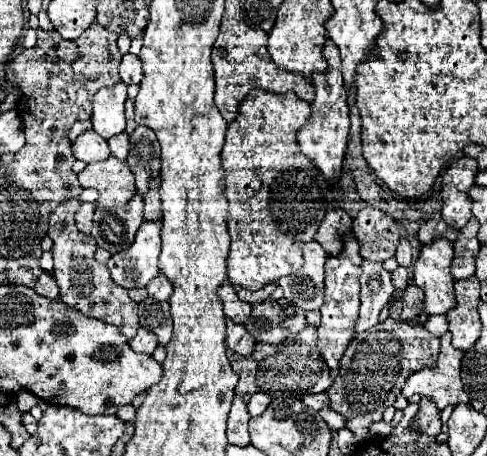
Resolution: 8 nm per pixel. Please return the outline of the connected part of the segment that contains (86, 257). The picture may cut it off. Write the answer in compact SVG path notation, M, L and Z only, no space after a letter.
M70 198L62 202L52 214L50 214L50 230L48 236L54 240L52 256L54 256L54 270L52 276L58 282L60 288L60 300L78 312L98 318L106 324L116 326L128 340L138 332L138 306L134 300L130 300L128 290L118 286L112 278L110 272L104 264L94 260L96 252L96 242L92 236L82 234L76 224L74 224L74 212L78 210L80 202L78 198Z

